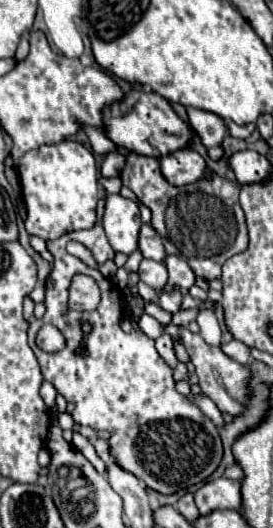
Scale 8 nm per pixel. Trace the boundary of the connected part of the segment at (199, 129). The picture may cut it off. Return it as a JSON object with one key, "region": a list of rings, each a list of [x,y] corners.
{"region":[[[187,108],[189,126],[195,132],[195,136],[201,140],[201,144],[207,148],[207,154],[211,158],[211,152],[221,152],[221,140],[227,134],[227,128],[223,120],[217,114],[199,110],[199,108]]]}

